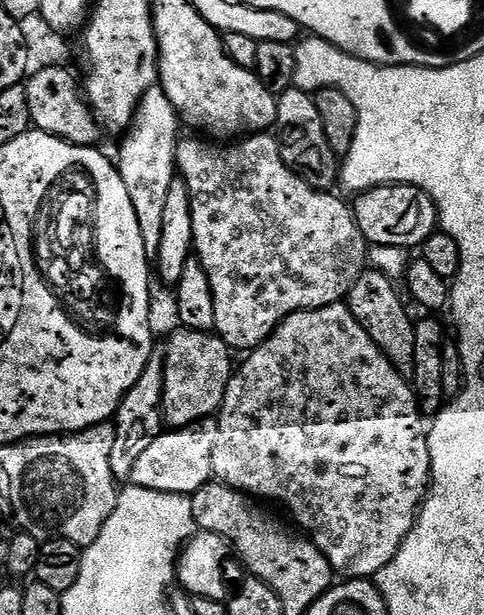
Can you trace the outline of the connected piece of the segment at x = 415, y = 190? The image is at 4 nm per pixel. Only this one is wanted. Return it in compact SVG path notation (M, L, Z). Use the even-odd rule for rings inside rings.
M375 185L359 194L355 201L351 206L352 215L369 246L385 245L412 251L423 245L431 233L437 232L436 205L426 191L413 185Z

